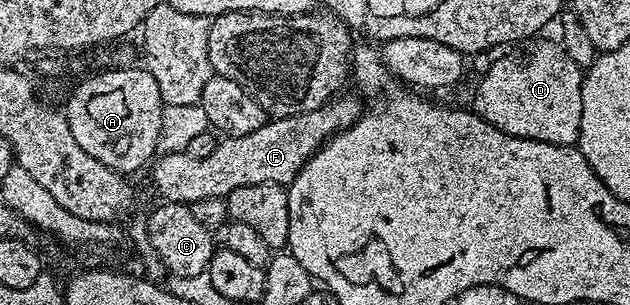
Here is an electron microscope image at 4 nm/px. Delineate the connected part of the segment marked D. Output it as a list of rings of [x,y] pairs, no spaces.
[[[541,37],[533,45],[534,47],[526,55],[505,55],[502,59],[495,60],[486,69],[485,76],[477,83],[477,92],[473,95],[471,110],[479,117],[483,117],[483,121],[495,125],[511,137],[554,143],[560,147],[574,146],[580,140],[583,121],[583,93],[581,92],[583,68],[575,65],[571,57],[567,57],[560,42],[548,43],[545,37]]]

